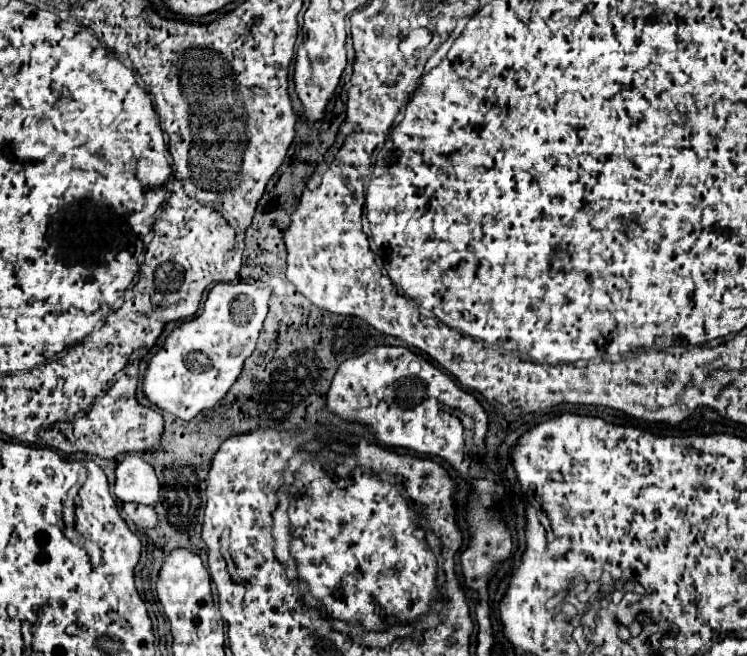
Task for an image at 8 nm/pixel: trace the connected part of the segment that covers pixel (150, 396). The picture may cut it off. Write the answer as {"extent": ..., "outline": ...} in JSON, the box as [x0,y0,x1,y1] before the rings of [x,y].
{"extent":[143,282,271,420],"outline":[[[245,282],[215,284],[205,300],[203,314],[177,324],[143,374],[143,394],[159,410],[181,420],[195,418],[201,410],[213,408],[241,374],[245,358],[255,350],[255,342],[267,316],[271,288]]]}

